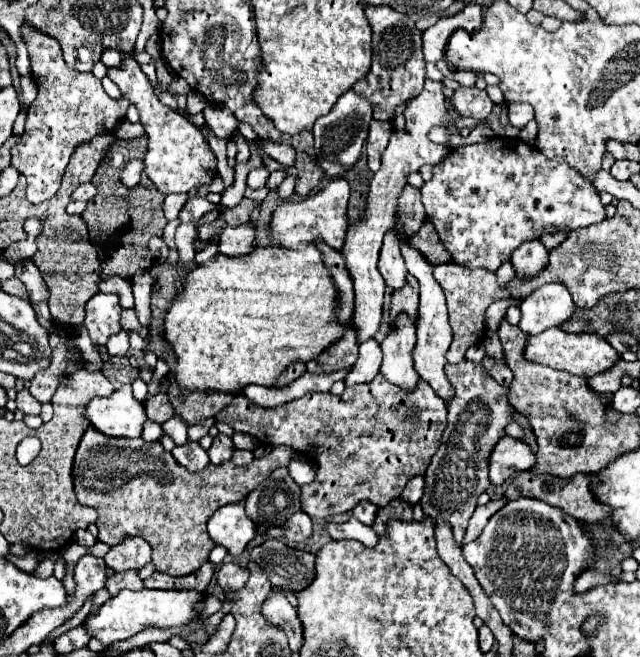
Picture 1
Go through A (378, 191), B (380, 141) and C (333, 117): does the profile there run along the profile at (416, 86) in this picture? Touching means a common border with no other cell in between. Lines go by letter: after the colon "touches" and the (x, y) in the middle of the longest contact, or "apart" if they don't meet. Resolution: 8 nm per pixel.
A: touches (418, 94)
B: touches (384, 121)
C: touches (366, 99)

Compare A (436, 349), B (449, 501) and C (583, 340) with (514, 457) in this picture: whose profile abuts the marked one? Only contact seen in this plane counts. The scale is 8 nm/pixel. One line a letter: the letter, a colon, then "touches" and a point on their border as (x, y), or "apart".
A: apart
B: touches (488, 461)
C: apart

